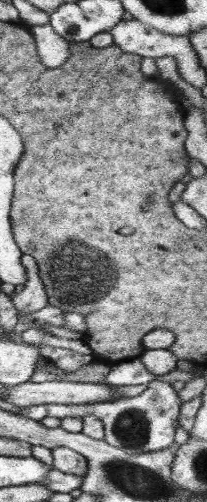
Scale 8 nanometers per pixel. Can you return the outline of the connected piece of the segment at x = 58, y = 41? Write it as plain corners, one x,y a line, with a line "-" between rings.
32,25
29,27
33,34
37,55
41,63
48,69
58,69
71,55
69,42
53,31
52,25

